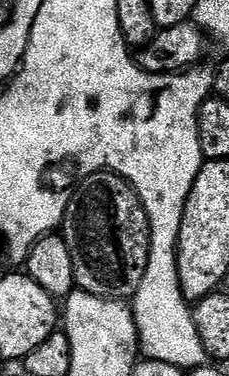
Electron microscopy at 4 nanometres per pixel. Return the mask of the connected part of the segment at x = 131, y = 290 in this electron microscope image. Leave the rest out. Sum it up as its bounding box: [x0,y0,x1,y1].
[60,170,150,299]

